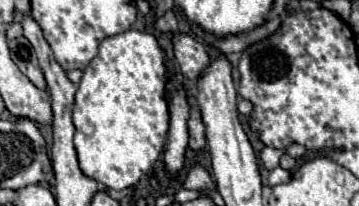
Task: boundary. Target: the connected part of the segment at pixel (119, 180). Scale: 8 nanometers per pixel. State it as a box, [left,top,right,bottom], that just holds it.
[72,30,170,190]

